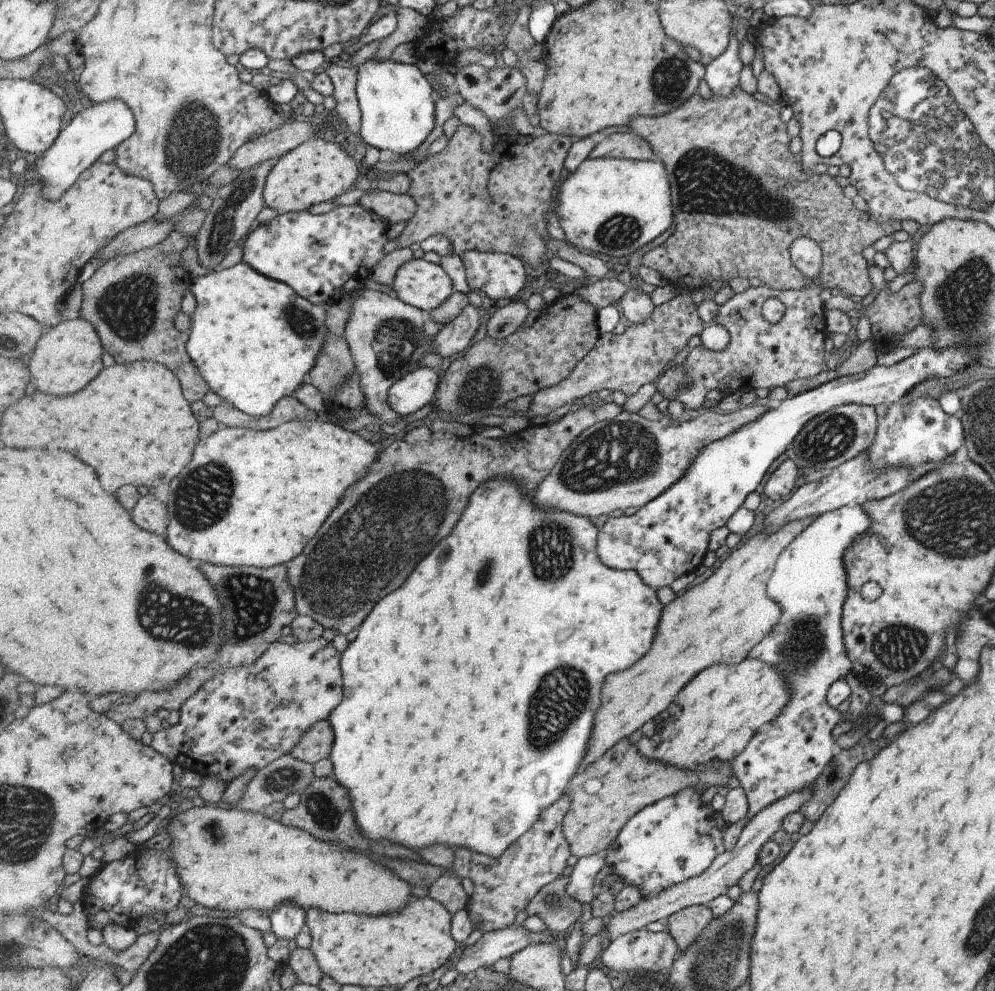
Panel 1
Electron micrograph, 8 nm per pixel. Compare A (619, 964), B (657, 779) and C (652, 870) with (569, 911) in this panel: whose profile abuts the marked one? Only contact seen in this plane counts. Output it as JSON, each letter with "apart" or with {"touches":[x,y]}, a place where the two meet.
{"A":"apart","B":"apart","C":"apart"}

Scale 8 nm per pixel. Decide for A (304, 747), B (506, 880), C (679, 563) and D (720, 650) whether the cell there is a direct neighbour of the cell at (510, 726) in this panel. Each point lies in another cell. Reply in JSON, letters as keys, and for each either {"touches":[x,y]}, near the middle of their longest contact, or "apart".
{"A":{"touches":[334,737]},"B":{"touches":[517,839]},"C":{"touches":[620,568]},"D":{"touches":[613,674]}}

